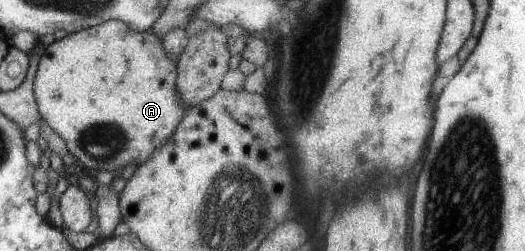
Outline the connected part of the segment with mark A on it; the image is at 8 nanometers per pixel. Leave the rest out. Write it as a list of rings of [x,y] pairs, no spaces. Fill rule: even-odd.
[[[108,20],[104,23],[92,26],[91,28],[81,29],[72,32],[60,40],[54,40],[47,45],[44,53],[39,58],[37,70],[33,79],[33,94],[37,105],[37,110],[41,120],[50,129],[53,129],[65,143],[67,151],[75,157],[77,163],[82,163],[88,169],[96,171],[115,171],[122,169],[127,163],[134,162],[136,165],[141,164],[161,143],[168,139],[173,132],[180,118],[190,106],[184,106],[178,99],[175,90],[175,79],[177,76],[176,62],[170,60],[168,55],[163,51],[162,40],[150,31],[136,31],[130,29],[125,23],[118,20]]]

